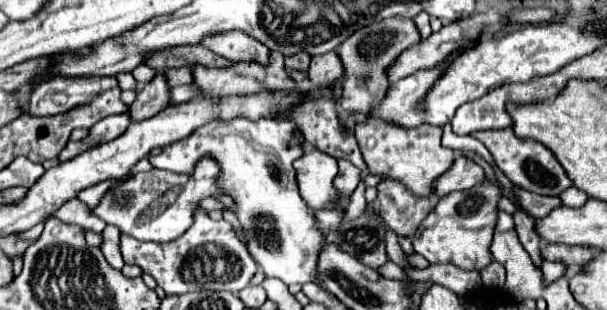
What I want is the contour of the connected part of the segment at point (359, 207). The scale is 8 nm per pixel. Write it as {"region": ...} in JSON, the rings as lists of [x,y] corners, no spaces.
{"region":[[[360,180],[357,188],[351,196],[349,205],[345,208],[343,222],[358,218],[365,211],[367,201],[365,198],[366,185]]]}

